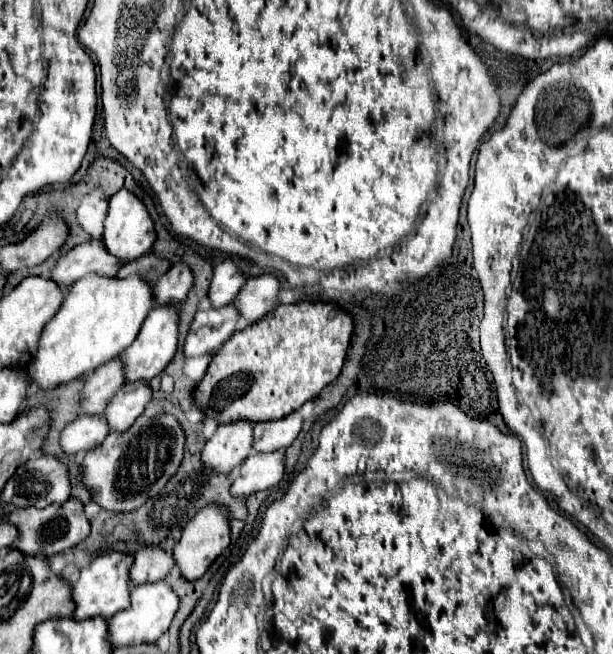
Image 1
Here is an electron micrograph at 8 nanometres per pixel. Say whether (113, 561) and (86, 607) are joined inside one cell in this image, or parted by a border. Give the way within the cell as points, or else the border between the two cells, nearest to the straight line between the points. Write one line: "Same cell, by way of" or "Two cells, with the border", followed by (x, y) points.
Same cell, by way of (86, 604)

